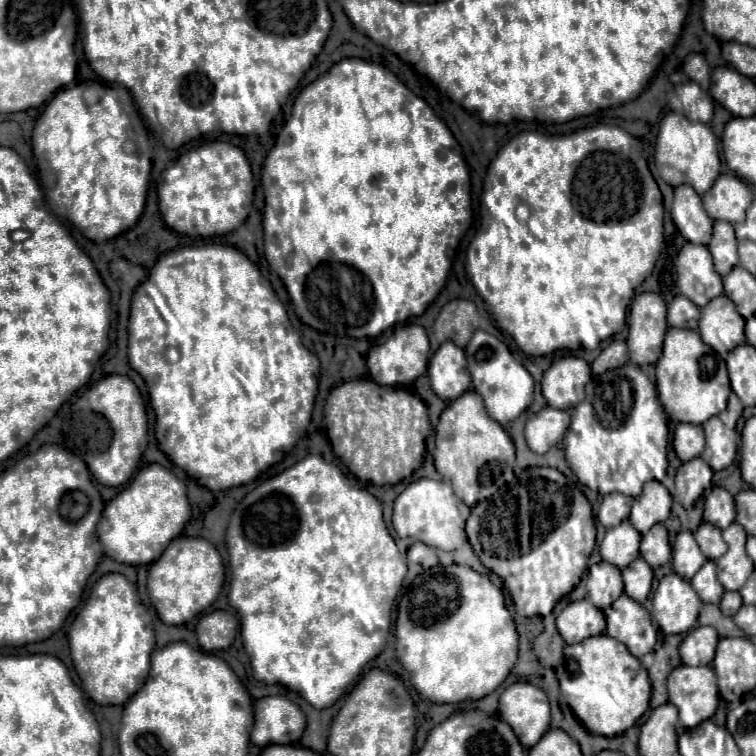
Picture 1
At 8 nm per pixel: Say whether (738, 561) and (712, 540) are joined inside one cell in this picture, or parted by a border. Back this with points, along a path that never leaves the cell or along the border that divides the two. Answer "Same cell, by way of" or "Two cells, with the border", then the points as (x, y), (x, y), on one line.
Two cells, with the border (716, 561), (721, 556), (723, 556), (723, 554), (727, 551), (728, 548), (727, 543), (725, 542), (725, 540), (723, 540), (722, 531)

